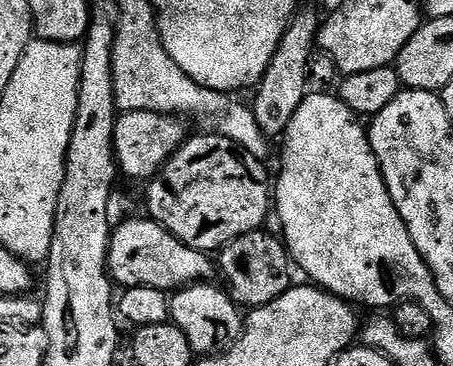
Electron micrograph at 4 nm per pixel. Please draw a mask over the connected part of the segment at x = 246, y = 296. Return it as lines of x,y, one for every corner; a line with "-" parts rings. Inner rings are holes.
264,228
235,239
219,253
219,277
225,280
224,288
238,306
246,310
258,309
287,292
291,288
289,269
291,270
291,258
284,240

